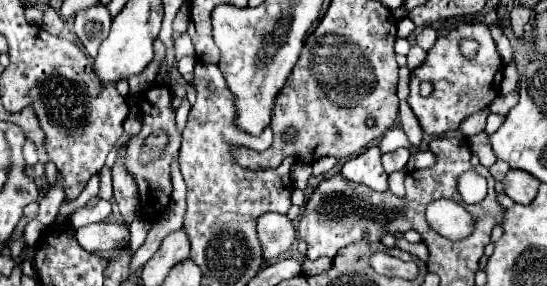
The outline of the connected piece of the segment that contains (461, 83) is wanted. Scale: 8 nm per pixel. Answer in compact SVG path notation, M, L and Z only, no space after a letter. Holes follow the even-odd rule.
M484 22L476 24L462 24L460 28L452 30L448 36L440 36L436 44L428 50L426 62L412 72L410 80L410 96L408 104L414 110L420 126L430 136L440 136L448 130L458 130L464 118L470 114L488 108L500 92L500 82L504 76L504 64L496 50L496 42ZM462 38L472 38L480 44L476 60L464 60L458 52L458 42ZM422 80L430 80L434 84L434 92L428 98L422 98L418 86Z

